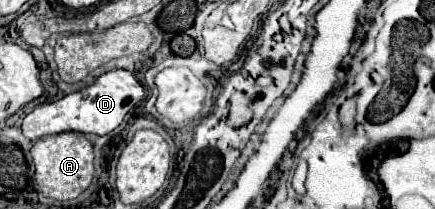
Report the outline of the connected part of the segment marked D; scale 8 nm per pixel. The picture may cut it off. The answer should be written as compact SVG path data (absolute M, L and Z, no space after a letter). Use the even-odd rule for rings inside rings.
M112 69L100 75L92 85L74 91L70 95L64 95L60 101L42 103L34 107L22 121L22 133L36 141L44 135L62 133L62 131L78 131L78 133L94 133L94 135L106 135L112 129L116 129L126 113L140 103L144 97L144 87L138 83L138 79L126 71L126 69Z

